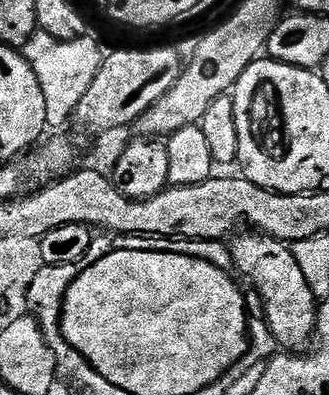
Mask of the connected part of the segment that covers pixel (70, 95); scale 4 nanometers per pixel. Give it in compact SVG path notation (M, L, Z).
M45 31L34 32L24 48L24 55L40 79L40 87L46 100L46 120L51 126L62 125L73 118L80 99L92 87L96 71L100 71L104 49L101 49L90 35L79 35L71 41L61 41Z

